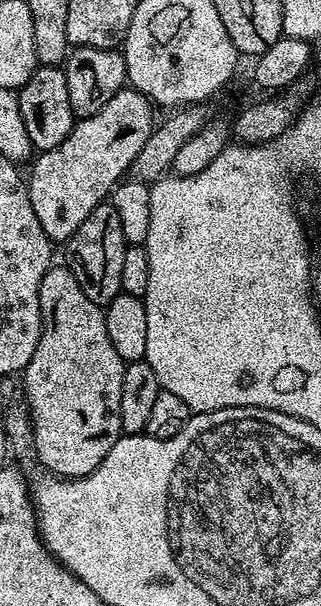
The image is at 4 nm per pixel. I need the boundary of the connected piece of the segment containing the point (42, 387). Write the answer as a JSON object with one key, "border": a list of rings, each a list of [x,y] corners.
{"border":[[[53,264],[49,266],[46,276],[42,276],[42,284],[38,288],[38,300],[40,301],[41,325],[38,348],[34,348],[34,356],[30,356],[30,364],[26,364],[26,368],[22,371],[25,398],[23,401],[26,403],[26,409],[32,419],[34,454],[40,457],[40,462],[44,465],[45,471],[62,478],[84,478],[90,472],[94,472],[94,468],[98,468],[98,464],[102,464],[102,460],[106,460],[110,448],[114,448],[114,444],[122,436],[120,409],[122,408],[122,376],[126,363],[120,359],[118,352],[114,352],[114,344],[110,344],[110,336],[106,336],[106,320],[103,309],[98,304],[94,304],[94,300],[90,300],[90,296],[86,296],[86,292],[82,292],[82,288],[78,288],[78,280],[74,280],[74,276],[68,271],[67,265]]]}

